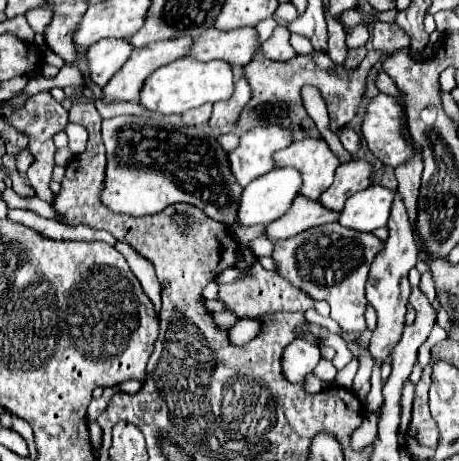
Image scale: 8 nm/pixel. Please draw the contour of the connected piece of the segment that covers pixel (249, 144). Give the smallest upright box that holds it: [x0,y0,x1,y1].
[229,125,291,187]

